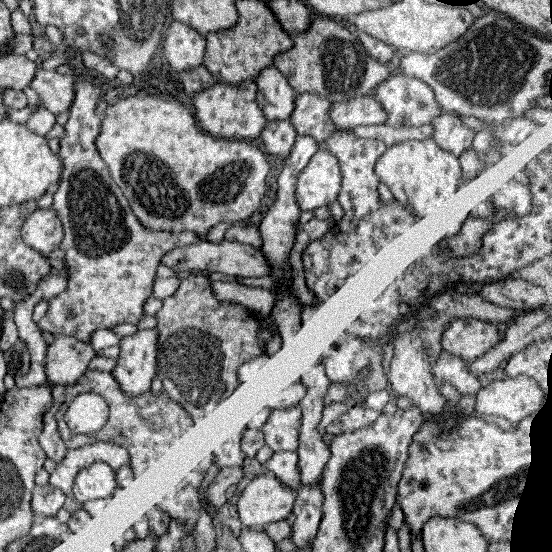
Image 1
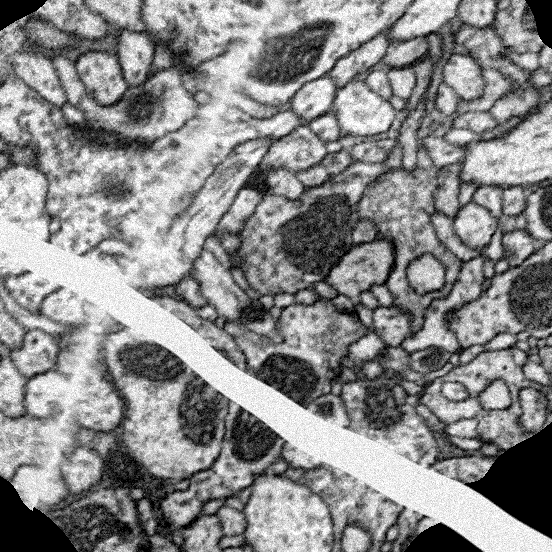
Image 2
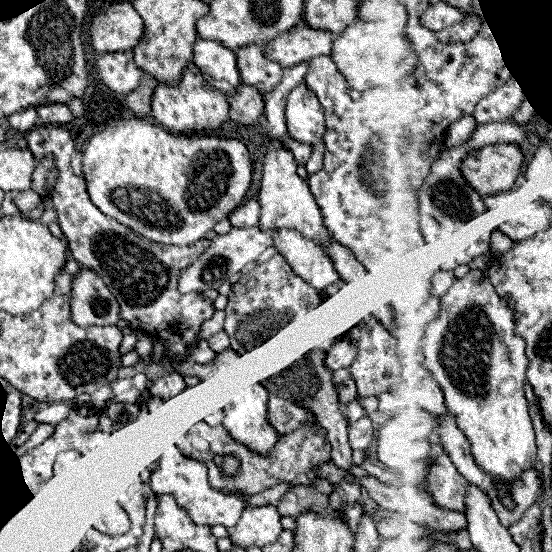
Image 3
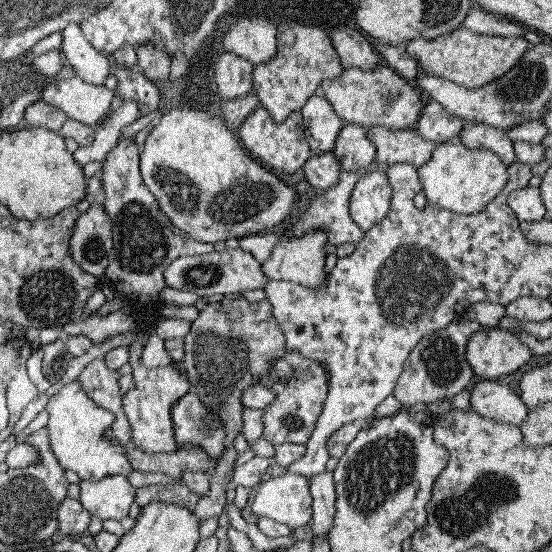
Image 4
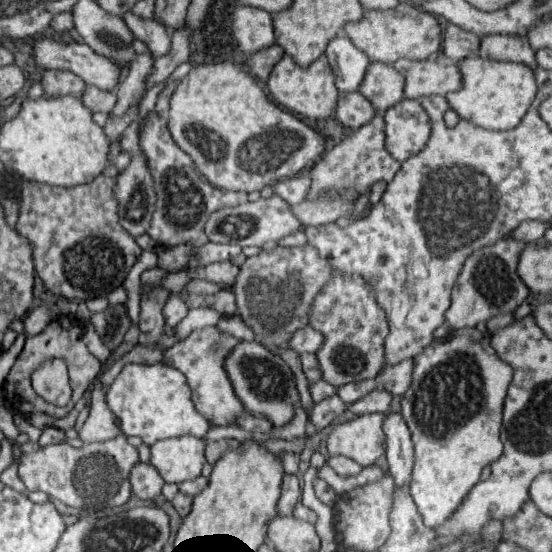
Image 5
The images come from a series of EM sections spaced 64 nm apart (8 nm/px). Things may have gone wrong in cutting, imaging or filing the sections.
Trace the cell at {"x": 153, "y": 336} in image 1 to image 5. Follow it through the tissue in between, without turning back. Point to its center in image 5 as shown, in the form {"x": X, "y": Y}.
{"x": 213, "y": 395}

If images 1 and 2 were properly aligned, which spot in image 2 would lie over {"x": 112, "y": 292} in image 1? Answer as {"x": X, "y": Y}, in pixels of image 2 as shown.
{"x": 324, "y": 331}

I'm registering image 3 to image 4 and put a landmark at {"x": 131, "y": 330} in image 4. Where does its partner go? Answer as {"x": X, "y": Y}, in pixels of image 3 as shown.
{"x": 172, "y": 350}

